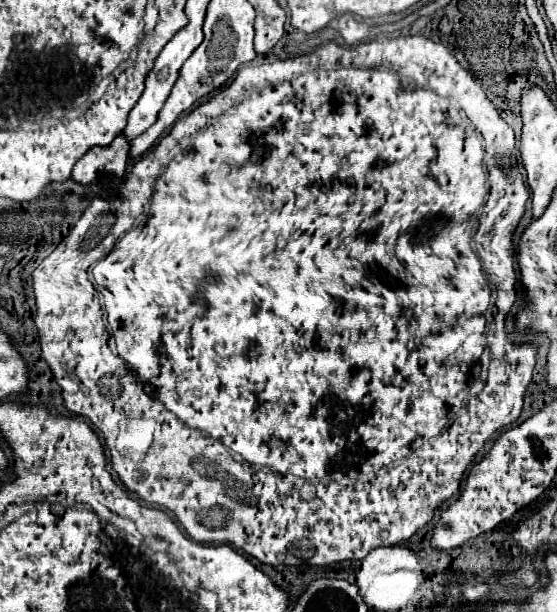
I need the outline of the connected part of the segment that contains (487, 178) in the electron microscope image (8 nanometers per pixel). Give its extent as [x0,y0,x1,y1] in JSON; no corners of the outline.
[34,35,536,567]

